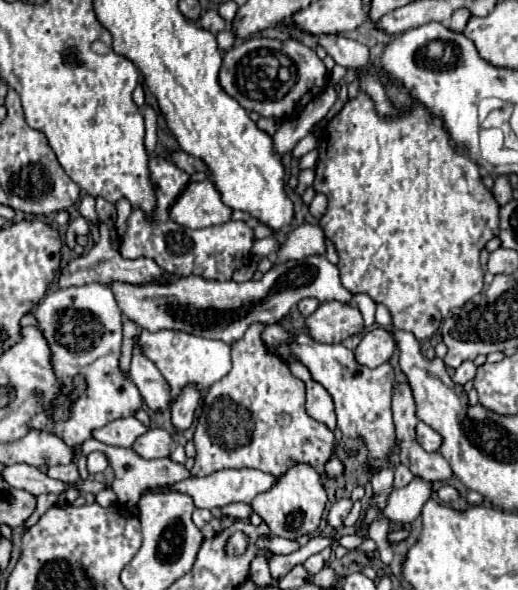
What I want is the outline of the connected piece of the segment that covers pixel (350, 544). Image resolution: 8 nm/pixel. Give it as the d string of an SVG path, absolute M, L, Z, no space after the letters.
M353 533L353 535L343 535L343 537L339 537L337 541L339 541L339 545L343 545L345 549L357 549L365 539L367 539L365 535Z

